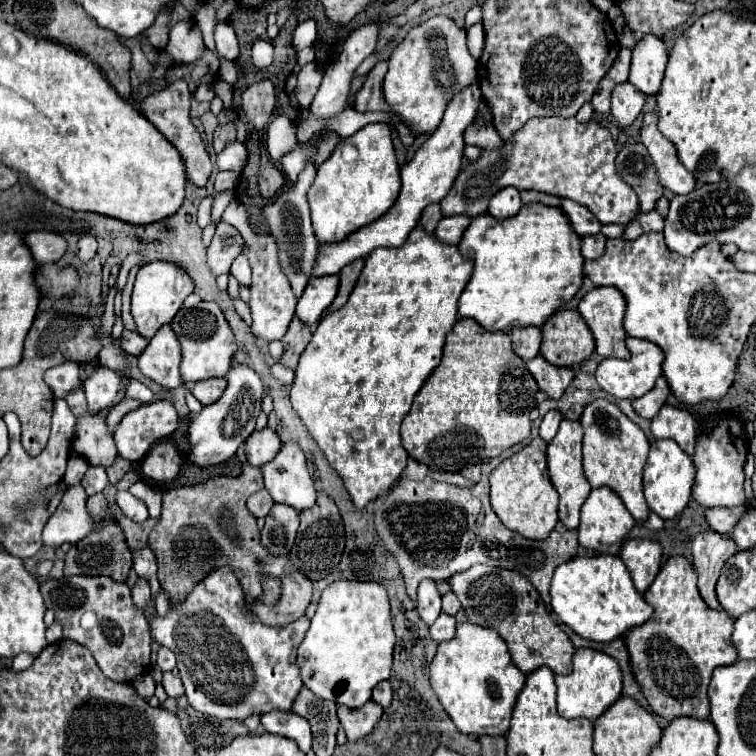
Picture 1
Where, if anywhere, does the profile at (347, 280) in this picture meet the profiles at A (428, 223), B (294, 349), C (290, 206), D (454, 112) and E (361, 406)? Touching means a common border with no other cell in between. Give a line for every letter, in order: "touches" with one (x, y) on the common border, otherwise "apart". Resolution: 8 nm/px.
A: apart
B: apart
C: apart
D: touches (350, 262)
E: touches (351, 291)

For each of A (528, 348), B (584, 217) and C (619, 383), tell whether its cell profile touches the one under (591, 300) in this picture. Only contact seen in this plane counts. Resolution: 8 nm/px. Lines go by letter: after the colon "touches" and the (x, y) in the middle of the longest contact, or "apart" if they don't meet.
A: apart
B: apart
C: touches (619, 357)

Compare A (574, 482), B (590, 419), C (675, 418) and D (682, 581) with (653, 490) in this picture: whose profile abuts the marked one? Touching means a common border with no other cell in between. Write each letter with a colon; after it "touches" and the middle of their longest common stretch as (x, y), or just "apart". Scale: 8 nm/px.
A: apart
B: touches (642, 478)
C: touches (675, 442)
D: apart

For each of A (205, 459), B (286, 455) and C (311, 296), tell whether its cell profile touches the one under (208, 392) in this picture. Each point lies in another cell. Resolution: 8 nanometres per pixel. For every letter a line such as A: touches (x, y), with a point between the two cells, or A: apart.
A: touches (221, 393)
B: apart
C: apart

